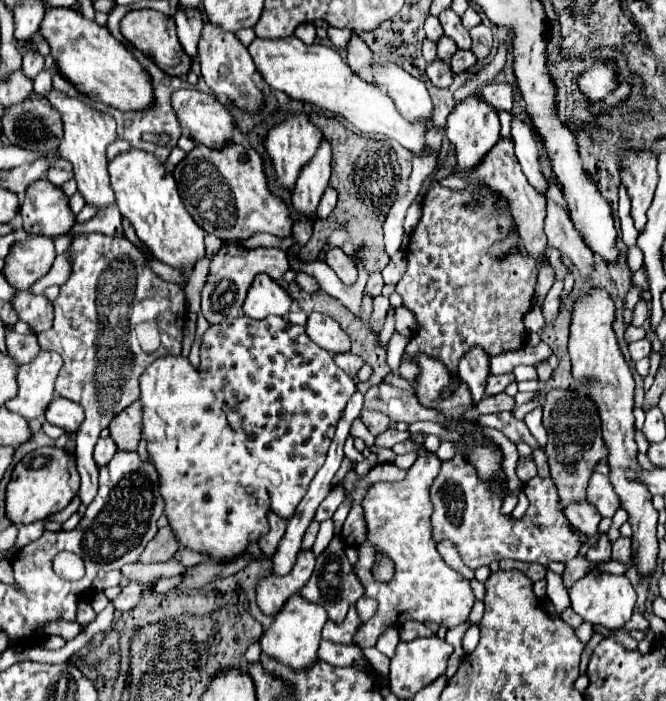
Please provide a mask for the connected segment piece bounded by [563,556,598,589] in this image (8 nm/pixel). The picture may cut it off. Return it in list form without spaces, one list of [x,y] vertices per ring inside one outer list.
[[[577,556],[571,561],[566,563],[565,570],[563,572],[563,583],[565,587],[569,589],[578,579],[584,577],[584,575],[598,563],[591,563],[587,561],[585,557]]]

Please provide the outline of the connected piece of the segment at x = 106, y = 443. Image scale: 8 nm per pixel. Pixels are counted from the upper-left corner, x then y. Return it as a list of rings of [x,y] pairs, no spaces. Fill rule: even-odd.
[[[109,437],[107,439],[99,439],[99,443],[95,445],[95,453],[93,453],[93,459],[95,459],[97,467],[107,465],[113,459],[115,451],[117,451],[117,447],[115,447],[115,443]]]

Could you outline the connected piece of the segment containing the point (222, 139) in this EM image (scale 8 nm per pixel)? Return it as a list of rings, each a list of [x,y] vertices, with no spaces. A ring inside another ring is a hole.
[[[179,89],[173,91],[171,105],[183,133],[187,133],[197,145],[221,149],[231,141],[231,129],[235,125],[233,117],[211,93]]]

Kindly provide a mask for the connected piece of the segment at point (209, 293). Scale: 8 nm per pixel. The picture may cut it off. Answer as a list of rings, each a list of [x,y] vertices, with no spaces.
[[[223,243],[219,247],[219,251],[215,251],[211,257],[207,283],[201,293],[201,313],[205,315],[205,319],[211,325],[221,323],[227,317],[237,317],[241,313],[241,305],[243,305],[245,293],[251,285],[251,279],[257,273],[267,273],[269,277],[279,281],[287,269],[289,269],[287,253],[281,249],[267,249],[267,247],[245,249],[245,247],[239,247],[233,243]]]

